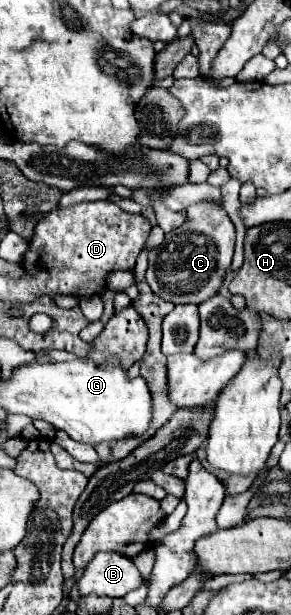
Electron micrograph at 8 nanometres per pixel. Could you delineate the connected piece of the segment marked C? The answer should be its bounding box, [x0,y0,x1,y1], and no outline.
[147,204,235,304]

